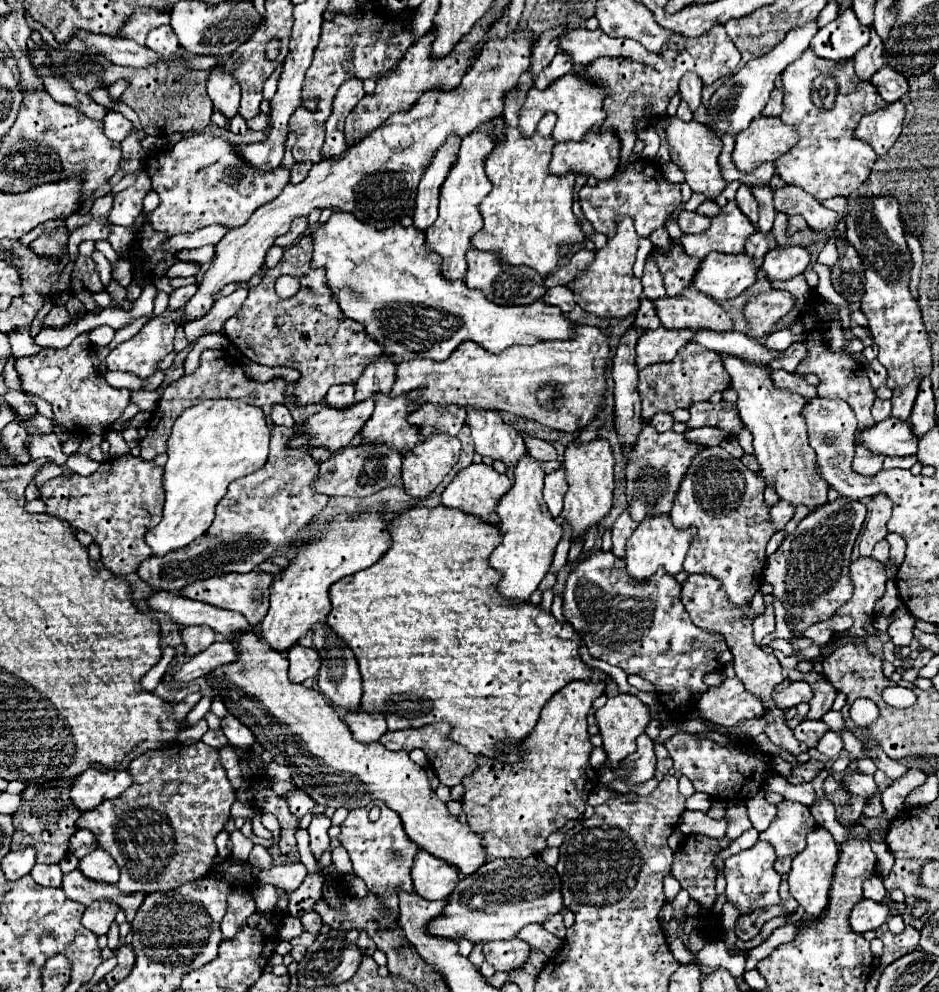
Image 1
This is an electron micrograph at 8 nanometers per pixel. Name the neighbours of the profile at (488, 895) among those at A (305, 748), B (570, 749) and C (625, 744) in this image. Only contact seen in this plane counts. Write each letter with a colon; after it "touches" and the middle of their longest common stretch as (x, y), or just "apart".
A: touches (477, 870)
B: touches (514, 858)
C: apart

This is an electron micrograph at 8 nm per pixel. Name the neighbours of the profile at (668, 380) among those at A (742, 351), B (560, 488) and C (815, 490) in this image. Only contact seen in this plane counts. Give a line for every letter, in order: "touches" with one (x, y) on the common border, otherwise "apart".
A: touches (706, 347)
B: apart
C: touches (725, 370)

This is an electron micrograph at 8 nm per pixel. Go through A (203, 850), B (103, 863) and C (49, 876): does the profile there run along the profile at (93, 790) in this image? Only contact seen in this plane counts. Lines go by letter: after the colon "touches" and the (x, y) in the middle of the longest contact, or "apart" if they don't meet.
A: touches (112, 798)
B: apart
C: apart

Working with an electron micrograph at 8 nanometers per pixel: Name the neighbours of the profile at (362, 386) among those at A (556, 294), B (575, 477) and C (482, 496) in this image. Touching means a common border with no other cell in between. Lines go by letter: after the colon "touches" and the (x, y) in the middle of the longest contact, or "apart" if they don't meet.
A: apart
B: apart
C: apart

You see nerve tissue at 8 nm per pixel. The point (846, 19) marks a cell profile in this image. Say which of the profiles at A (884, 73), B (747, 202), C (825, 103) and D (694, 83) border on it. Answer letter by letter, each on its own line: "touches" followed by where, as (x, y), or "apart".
A: apart
B: apart
C: touches (828, 59)
D: apart

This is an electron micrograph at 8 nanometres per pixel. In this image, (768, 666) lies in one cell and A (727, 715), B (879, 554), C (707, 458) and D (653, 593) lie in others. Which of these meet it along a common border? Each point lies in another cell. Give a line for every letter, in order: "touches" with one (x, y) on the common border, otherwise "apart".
A: touches (752, 694)
B: apart
C: touches (721, 588)
D: touches (701, 628)

